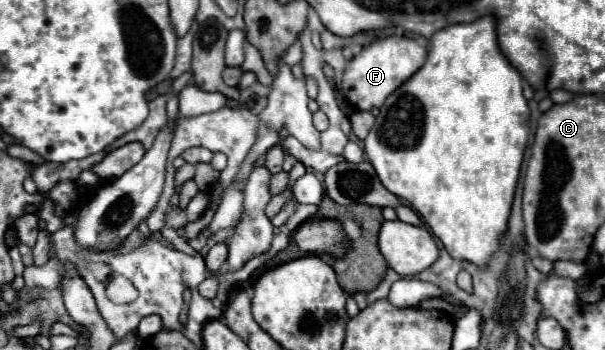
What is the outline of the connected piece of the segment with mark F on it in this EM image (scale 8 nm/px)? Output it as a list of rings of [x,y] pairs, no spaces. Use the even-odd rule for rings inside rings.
[[[391,35],[375,39],[373,43],[363,47],[361,53],[349,59],[343,73],[341,89],[351,105],[361,111],[371,111],[375,107],[381,107],[385,97],[389,97],[389,93],[393,93],[393,89],[397,89],[397,85],[401,85],[405,77],[411,77],[421,67],[421,61],[426,61],[426,57],[427,41],[422,37]]]

